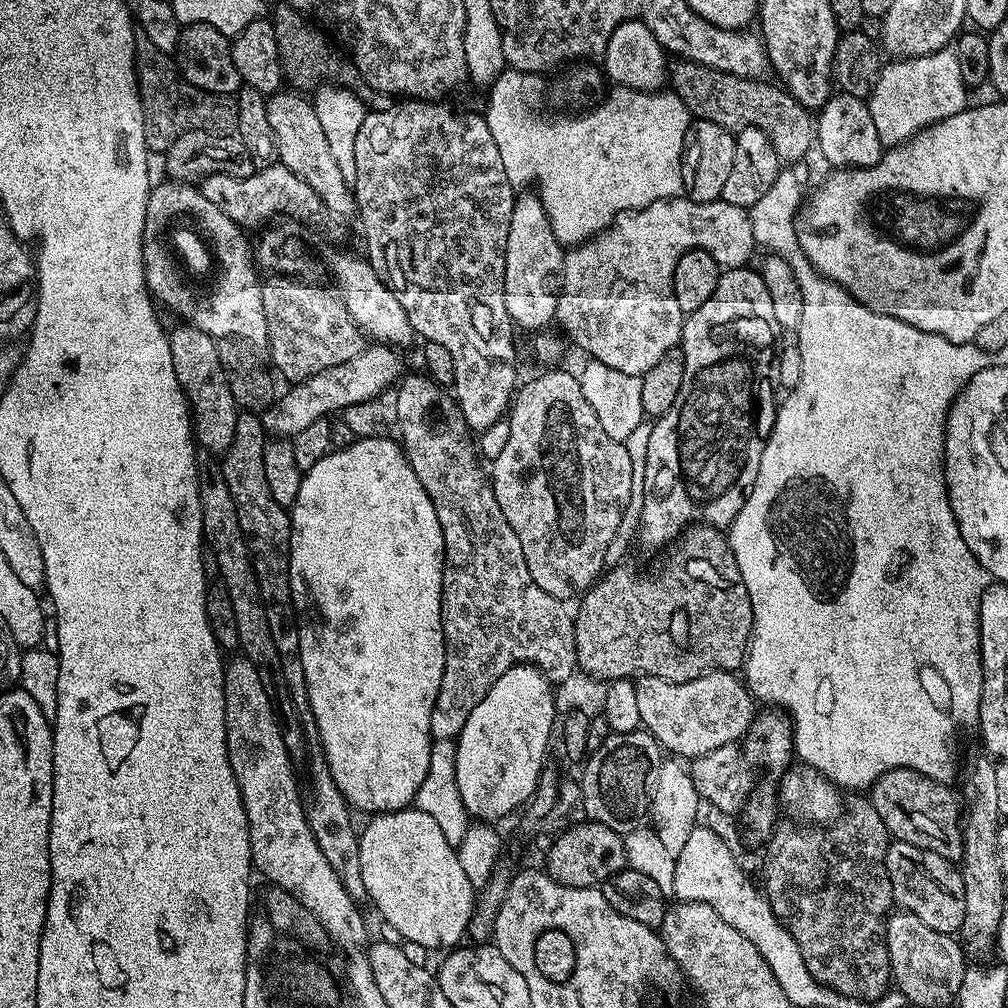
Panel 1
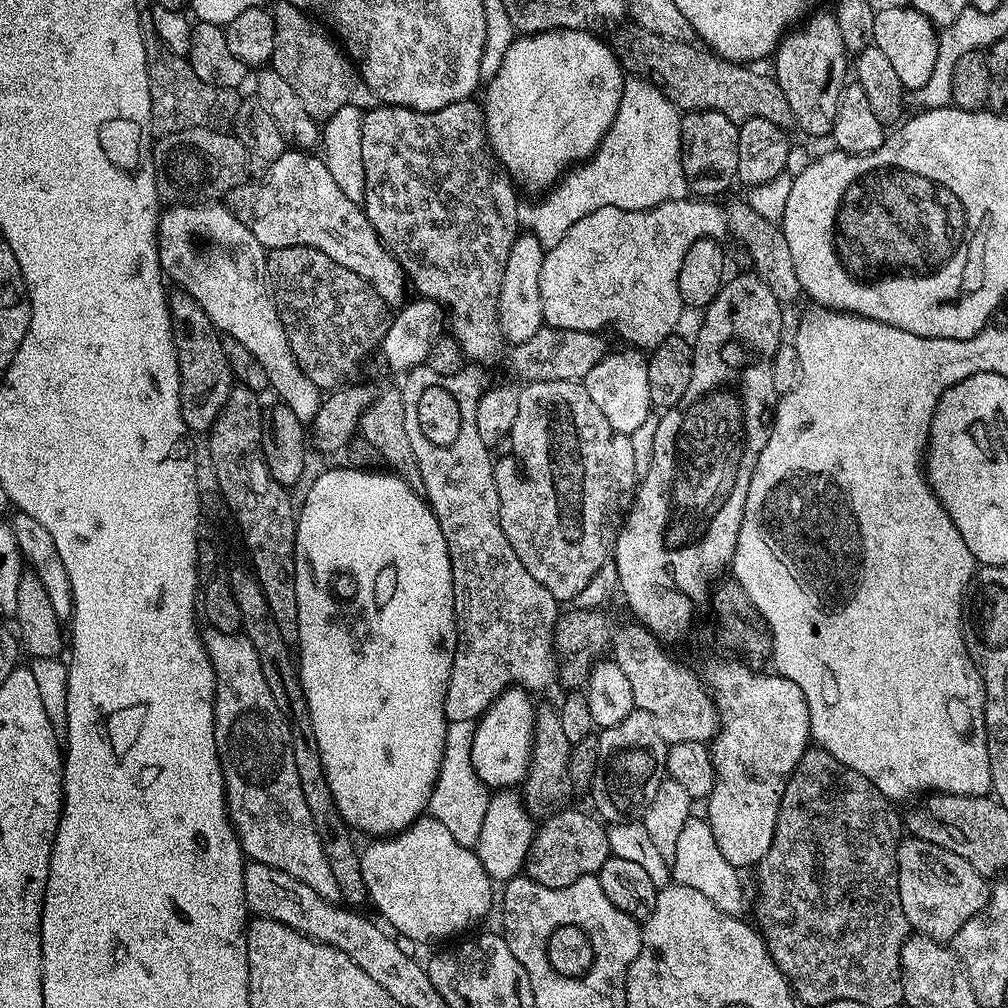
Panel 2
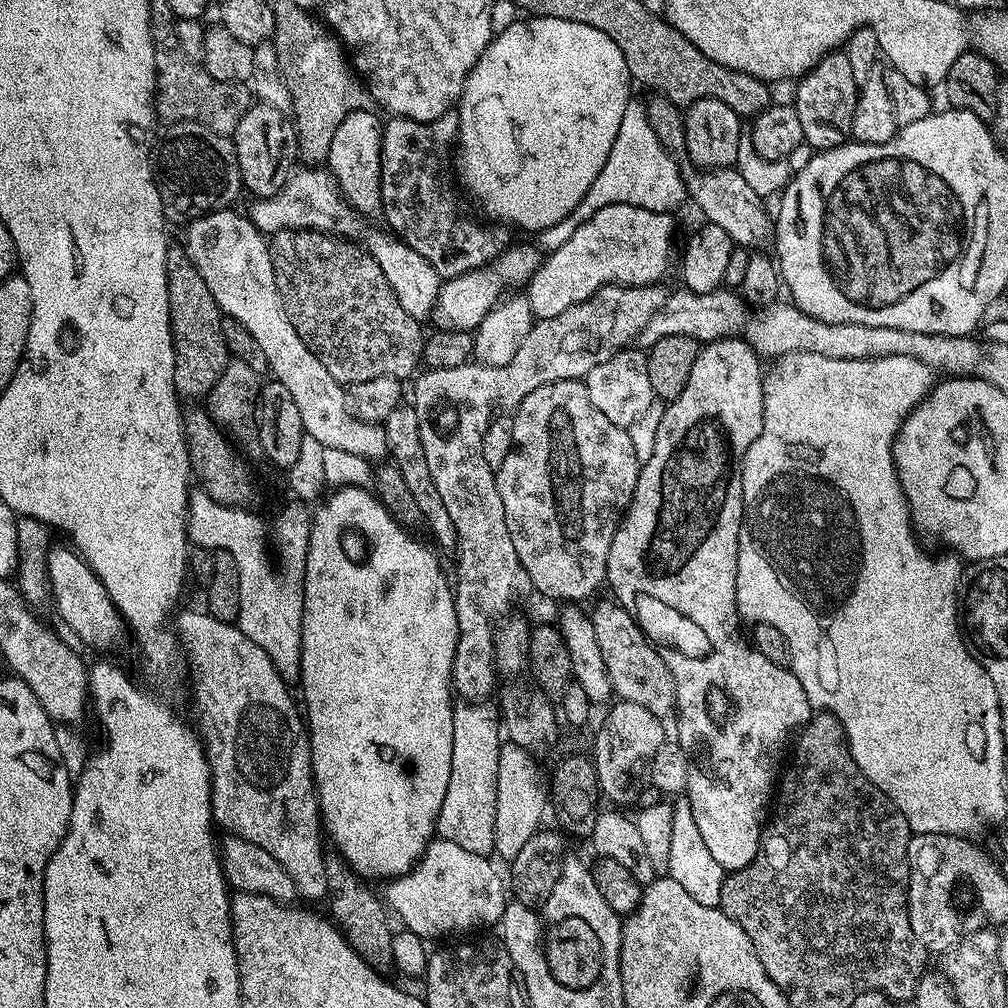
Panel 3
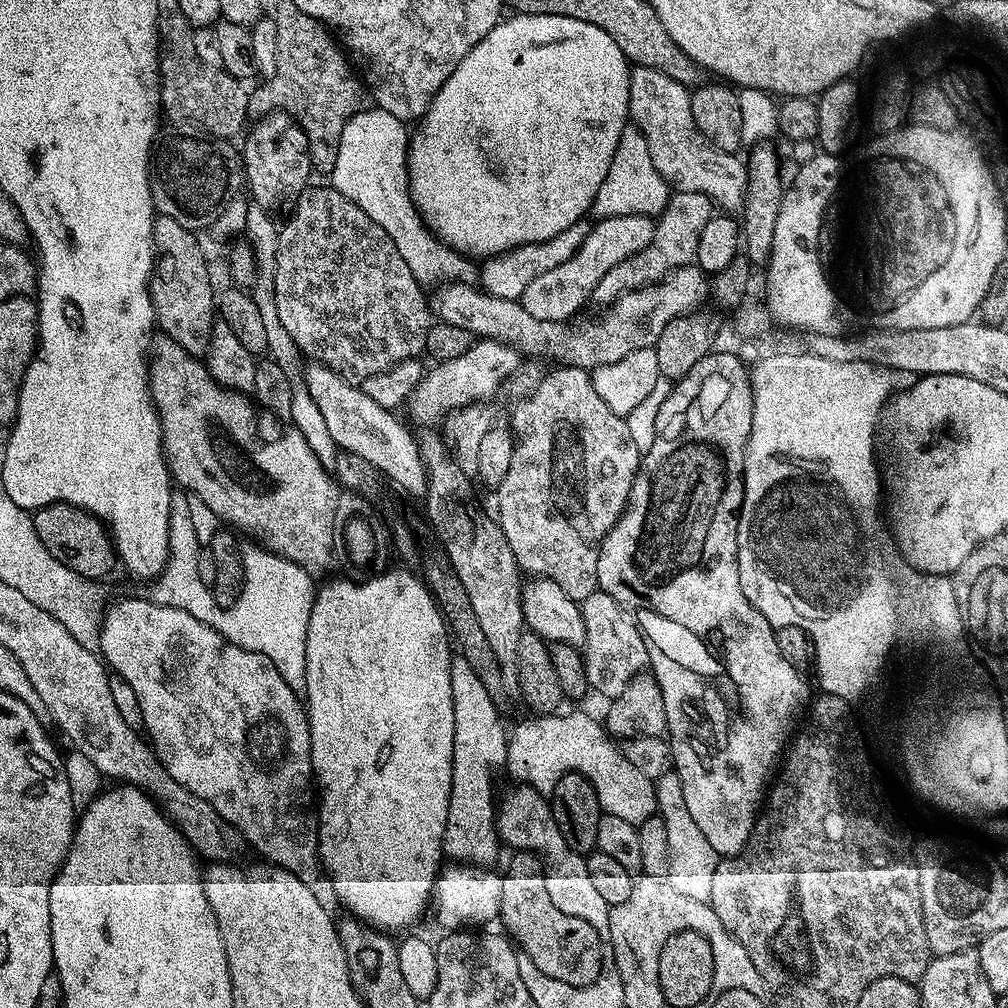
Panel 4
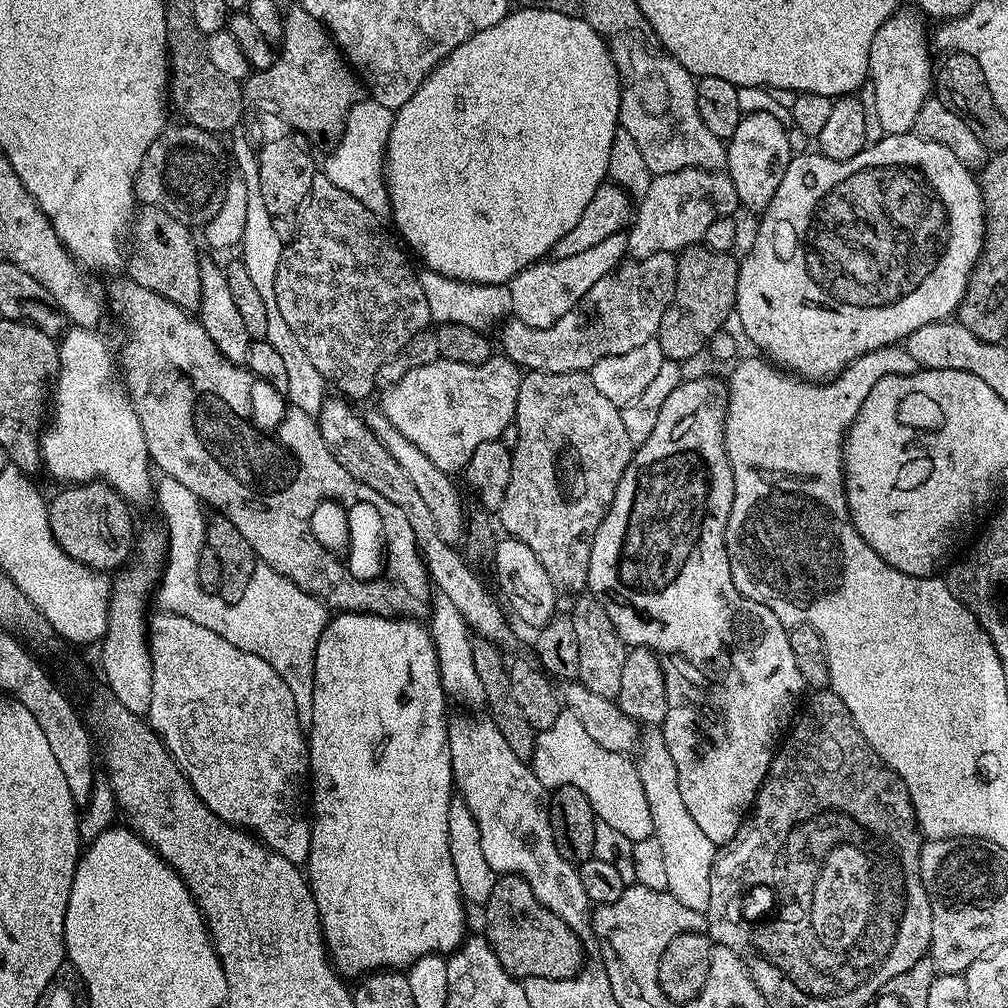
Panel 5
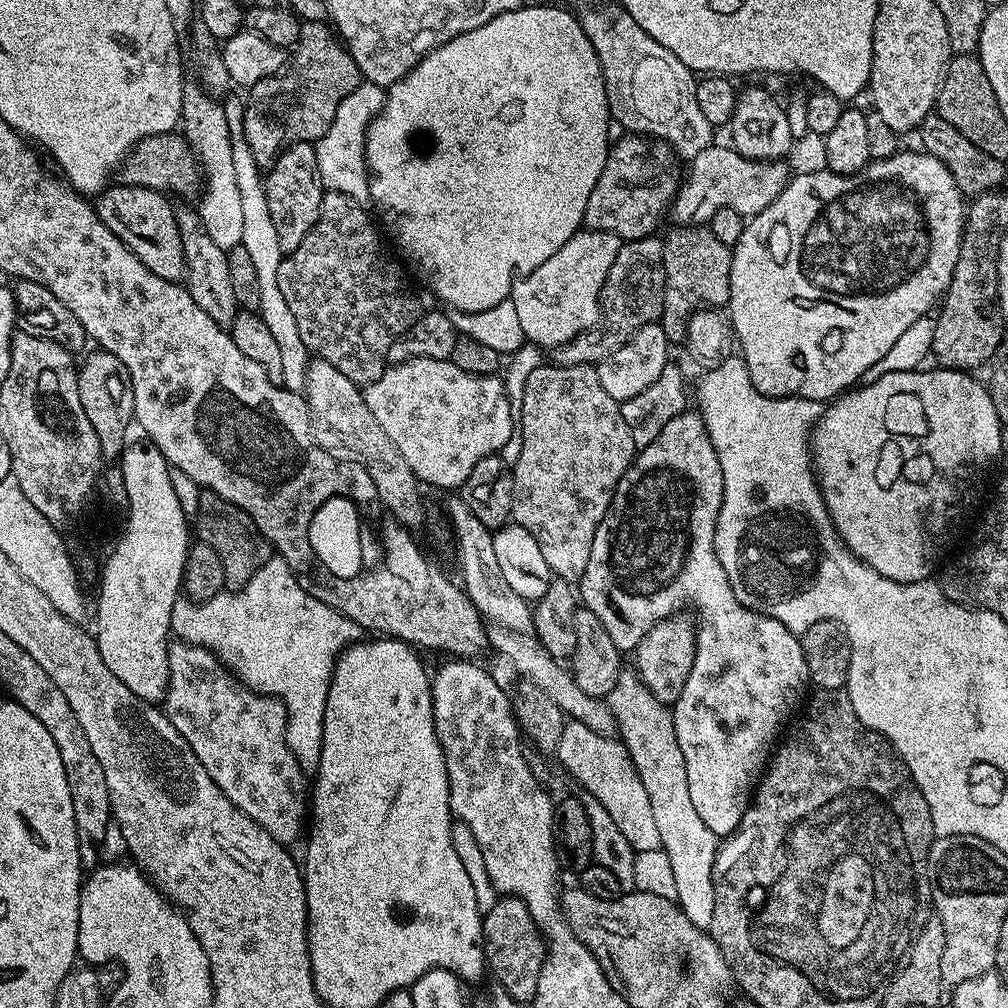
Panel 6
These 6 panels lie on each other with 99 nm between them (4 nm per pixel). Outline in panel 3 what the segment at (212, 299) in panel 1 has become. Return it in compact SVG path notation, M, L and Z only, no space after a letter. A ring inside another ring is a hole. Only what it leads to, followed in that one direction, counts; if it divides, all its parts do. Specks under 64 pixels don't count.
M236 210L211 212L208 216L193 220L187 225L185 232L188 233L182 241L198 274L202 274L202 282L210 286L210 294L214 294L214 302L218 302L221 313L227 319L237 320L248 331L250 338L258 342L258 350L262 350L262 354L266 354L268 359L268 372L275 380L282 382L282 386L286 386L286 390L290 390L290 395L294 397L306 435L317 440L323 448L346 450L347 453L356 454L371 462L383 461L389 455L388 439L383 427L380 424L366 424L348 413L345 385L339 384L330 374L330 370L326 370L326 366L318 362L318 358L308 349L306 342L302 342L298 330L294 330L292 319L284 309L284 299L276 289L272 250L265 233L257 230L245 213L243 216L240 212L232 211Z

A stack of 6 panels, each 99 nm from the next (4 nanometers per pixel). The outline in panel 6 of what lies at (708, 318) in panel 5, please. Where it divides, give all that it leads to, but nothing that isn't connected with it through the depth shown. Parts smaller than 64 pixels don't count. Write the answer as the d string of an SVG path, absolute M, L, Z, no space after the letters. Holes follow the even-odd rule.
M684 226L680 232L672 232L663 237L664 269L666 270L666 290L659 324L666 330L670 342L684 339L688 319L699 308L720 308L727 305L730 298L730 266L732 248L718 242L707 226Z

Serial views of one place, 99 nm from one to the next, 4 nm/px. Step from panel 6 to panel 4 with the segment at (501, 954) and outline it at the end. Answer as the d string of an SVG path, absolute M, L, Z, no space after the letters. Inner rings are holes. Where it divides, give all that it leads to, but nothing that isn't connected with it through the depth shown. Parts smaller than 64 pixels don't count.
M522 851L513 856L516 857L509 862L508 873L500 876L502 902L498 920L504 923L503 931L514 941L523 959L538 966L546 978L566 982L575 988L590 986L598 978L606 955L606 941L600 937L600 929L582 918L562 914L562 910L550 902L541 857Z

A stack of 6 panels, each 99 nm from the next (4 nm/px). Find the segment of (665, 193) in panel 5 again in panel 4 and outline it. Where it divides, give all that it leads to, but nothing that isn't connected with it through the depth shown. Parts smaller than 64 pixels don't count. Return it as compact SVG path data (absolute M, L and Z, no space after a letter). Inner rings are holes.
M673 191L668 198L668 204L655 217L654 238L638 254L618 262L618 266L610 266L606 274L602 274L602 282L591 294L593 301L597 300L600 306L613 304L622 294L633 292L636 288L647 288L649 284L663 280L669 272L677 268L689 267L695 261L698 234L702 234L702 226L710 222L714 215L712 199L706 194L697 192Z

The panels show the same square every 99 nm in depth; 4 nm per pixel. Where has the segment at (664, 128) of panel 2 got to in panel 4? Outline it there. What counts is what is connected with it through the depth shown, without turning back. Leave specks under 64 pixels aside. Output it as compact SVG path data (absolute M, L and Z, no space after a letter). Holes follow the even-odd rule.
M629 126L622 130L622 138L618 138L618 150L614 150L610 170L606 170L602 186L598 186L598 194L590 212L596 220L614 218L622 214L655 218L668 204L669 195L670 185L662 178L662 174L658 174L658 170L654 170L654 161L650 159L650 146L646 146L646 138L642 138L635 126Z

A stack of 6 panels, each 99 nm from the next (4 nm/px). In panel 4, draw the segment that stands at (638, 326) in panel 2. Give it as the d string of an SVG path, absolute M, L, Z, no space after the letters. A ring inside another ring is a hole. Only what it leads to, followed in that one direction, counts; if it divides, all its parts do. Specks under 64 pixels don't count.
M622 214L614 218L596 220L588 229L588 236L572 258L566 258L562 266L541 274L526 286L519 302L526 314L534 314L534 318L568 322L577 315L576 312L584 303L589 303L598 282L602 282L602 274L610 270L610 266L618 266L626 258L638 254L654 238L656 225L653 217L638 214Z

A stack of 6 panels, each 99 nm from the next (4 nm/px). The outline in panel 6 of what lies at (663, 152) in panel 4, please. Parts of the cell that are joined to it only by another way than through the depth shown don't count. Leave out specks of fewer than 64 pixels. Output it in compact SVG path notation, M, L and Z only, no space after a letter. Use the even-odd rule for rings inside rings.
M619 3L600 4L597 8L588 8L578 16L586 38L590 38L590 46L594 46L594 54L598 54L598 62L602 66L606 98L608 99L608 114L613 121L616 120L624 127L623 131L656 142L663 142L677 157L691 162L695 156L702 154L702 150L713 147L712 132L714 125L706 122L702 109L698 107L698 94L696 93L697 77L683 64L666 46L658 46L634 18L630 18L627 10Z

